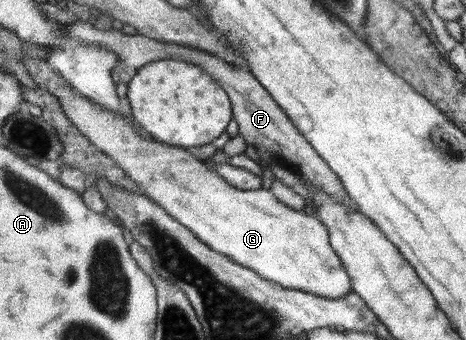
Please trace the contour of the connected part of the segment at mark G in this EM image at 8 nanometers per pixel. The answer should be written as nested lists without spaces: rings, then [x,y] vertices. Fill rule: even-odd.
[[[25,55],[24,64],[38,88],[45,87],[59,98],[65,115],[81,134],[111,157],[139,185],[141,194],[153,199],[211,250],[285,288],[323,298],[345,298],[353,290],[351,278],[331,247],[327,227],[315,214],[288,207],[265,188],[241,190],[227,184],[212,166],[195,158],[191,150],[146,140],[132,130],[121,114],[96,108],[46,61]]]

